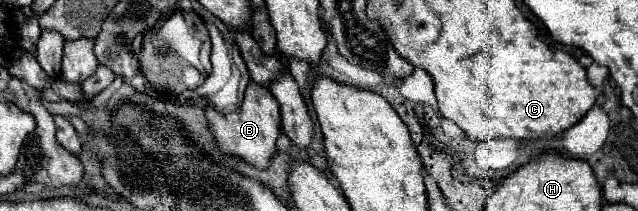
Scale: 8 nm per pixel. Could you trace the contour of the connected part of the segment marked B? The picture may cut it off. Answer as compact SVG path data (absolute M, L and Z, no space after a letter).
M251 82L245 90L245 98L243 98L241 106L235 112L223 114L223 112L217 112L213 106L207 106L205 114L207 114L207 120L209 120L211 132L215 134L217 144L223 152L241 156L243 160L255 164L257 168L267 168L269 158L277 150L275 140L279 136L281 116L279 116L277 100L273 98L273 94L265 86Z

